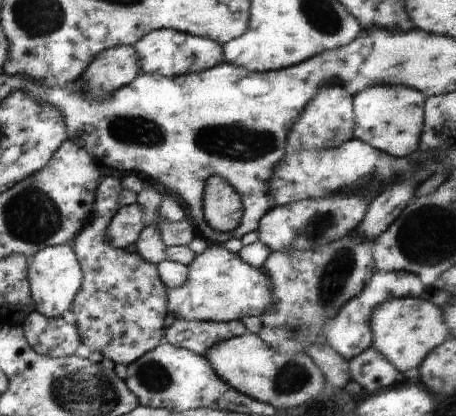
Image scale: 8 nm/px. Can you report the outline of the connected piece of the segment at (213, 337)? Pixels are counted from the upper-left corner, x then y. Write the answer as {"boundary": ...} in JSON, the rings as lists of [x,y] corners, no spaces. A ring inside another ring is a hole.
{"boundary":[[[176,318],[174,323],[168,329],[165,329],[164,341],[174,344],[174,347],[184,348],[205,356],[218,343],[246,333],[248,333],[248,328],[242,321],[186,321]]]}

